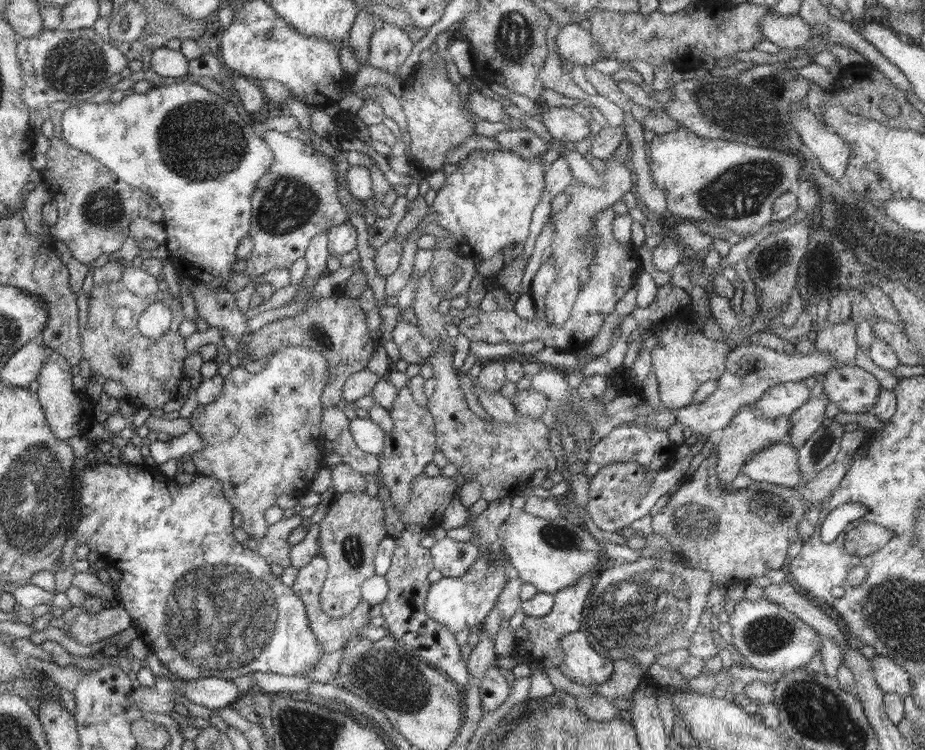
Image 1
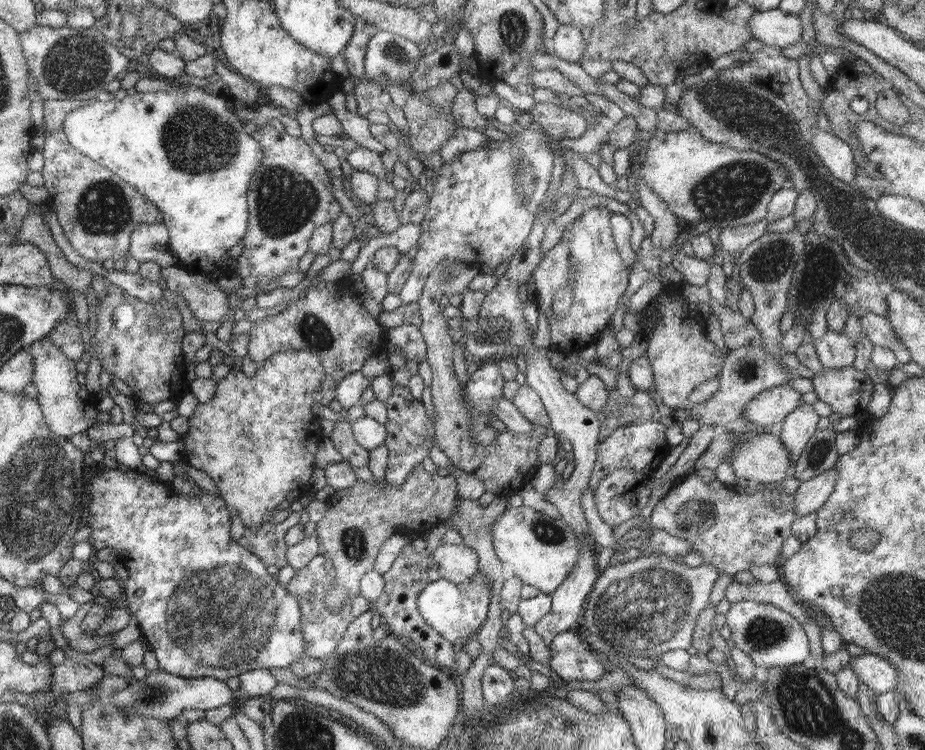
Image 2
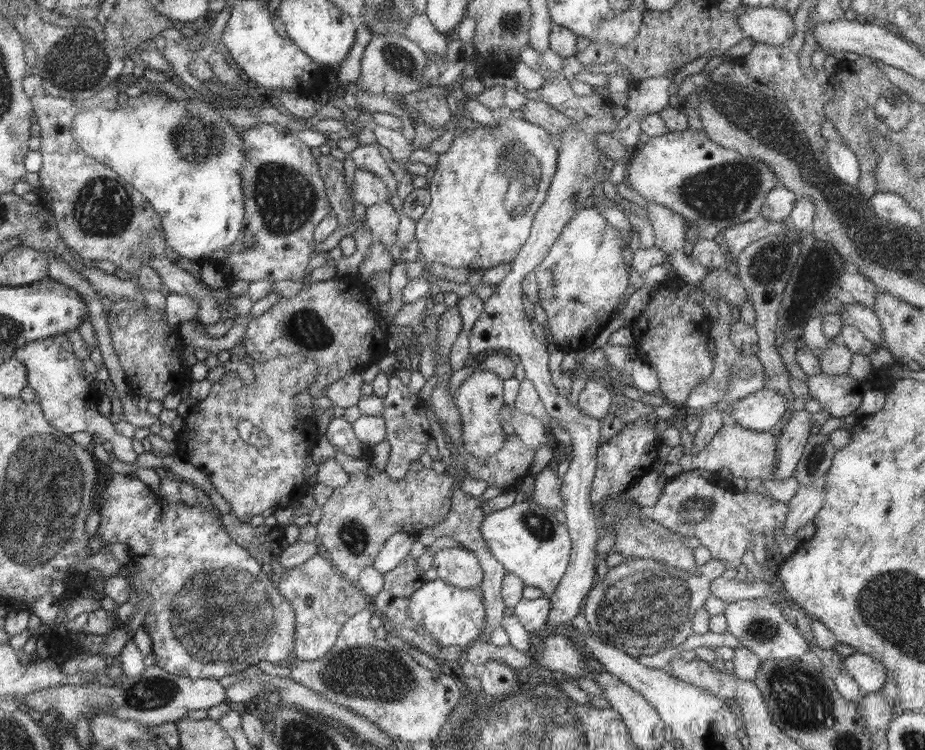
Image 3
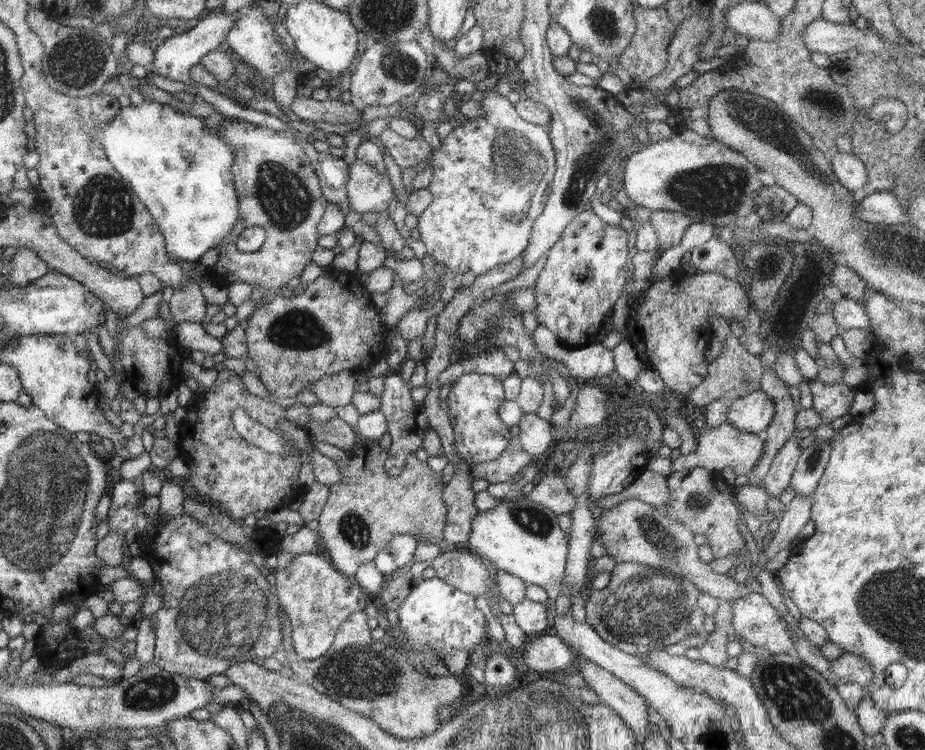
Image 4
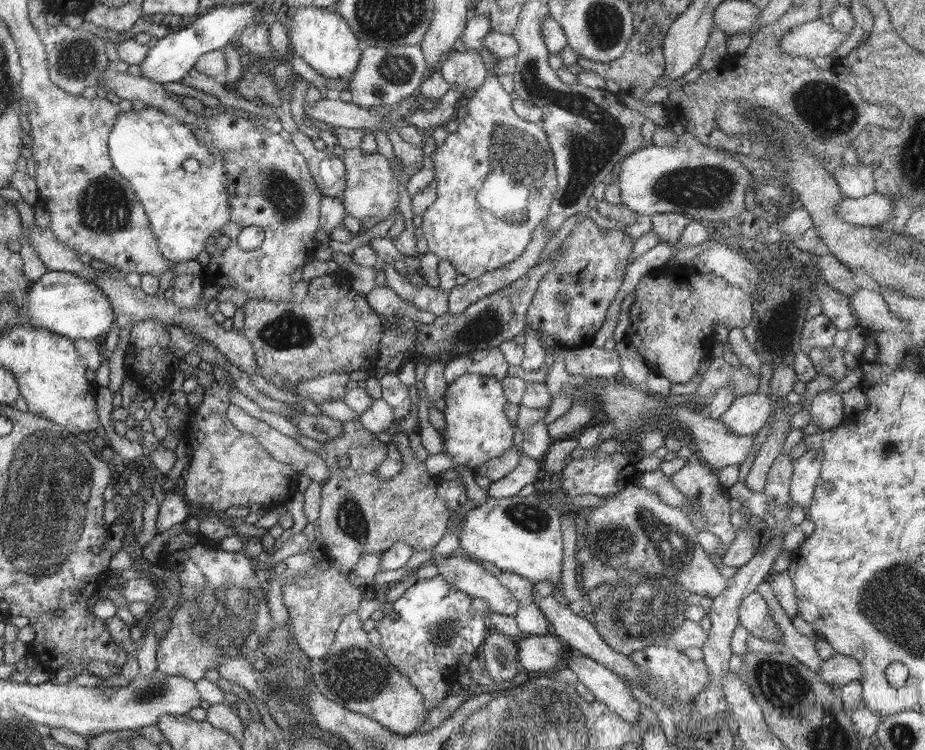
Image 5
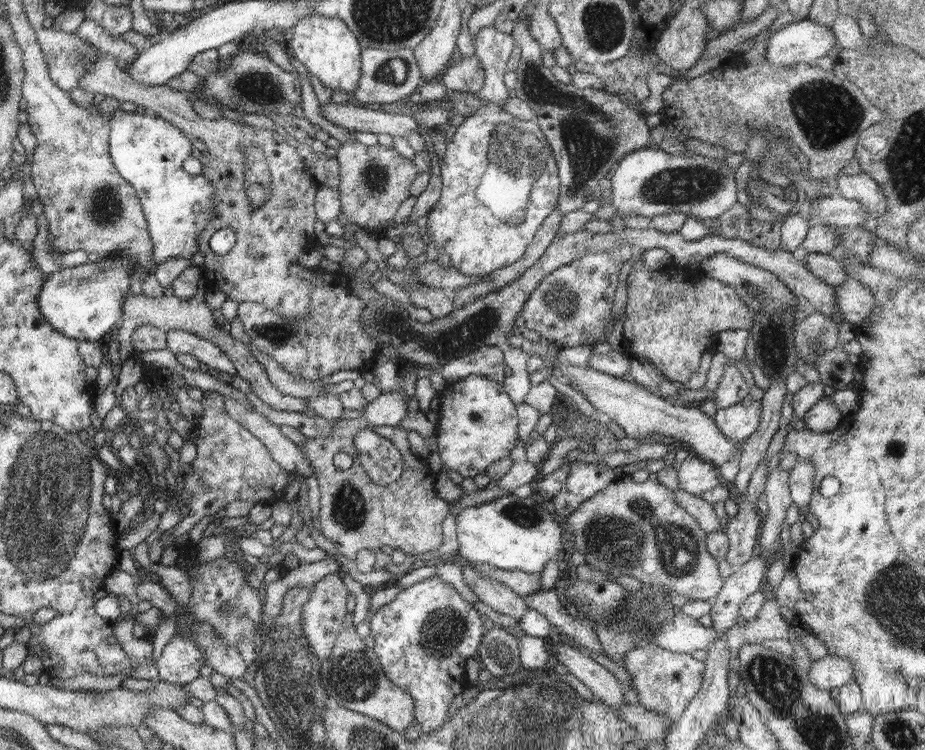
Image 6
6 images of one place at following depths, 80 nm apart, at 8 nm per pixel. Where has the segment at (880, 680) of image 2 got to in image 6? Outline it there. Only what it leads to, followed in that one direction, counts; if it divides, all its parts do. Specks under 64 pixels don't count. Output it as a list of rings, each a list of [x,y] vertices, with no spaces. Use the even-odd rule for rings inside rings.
[[[830,654],[807,666],[807,673],[818,688],[831,692],[854,680],[851,662]]]

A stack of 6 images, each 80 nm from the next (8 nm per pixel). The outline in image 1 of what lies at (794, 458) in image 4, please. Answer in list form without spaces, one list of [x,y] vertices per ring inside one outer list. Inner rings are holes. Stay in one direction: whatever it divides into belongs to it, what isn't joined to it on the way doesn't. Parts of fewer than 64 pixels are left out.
[[[820,394],[811,398],[800,406],[792,415],[792,423],[787,440],[795,448],[804,446],[808,439],[814,434],[826,420],[826,406],[830,404],[828,396]]]

